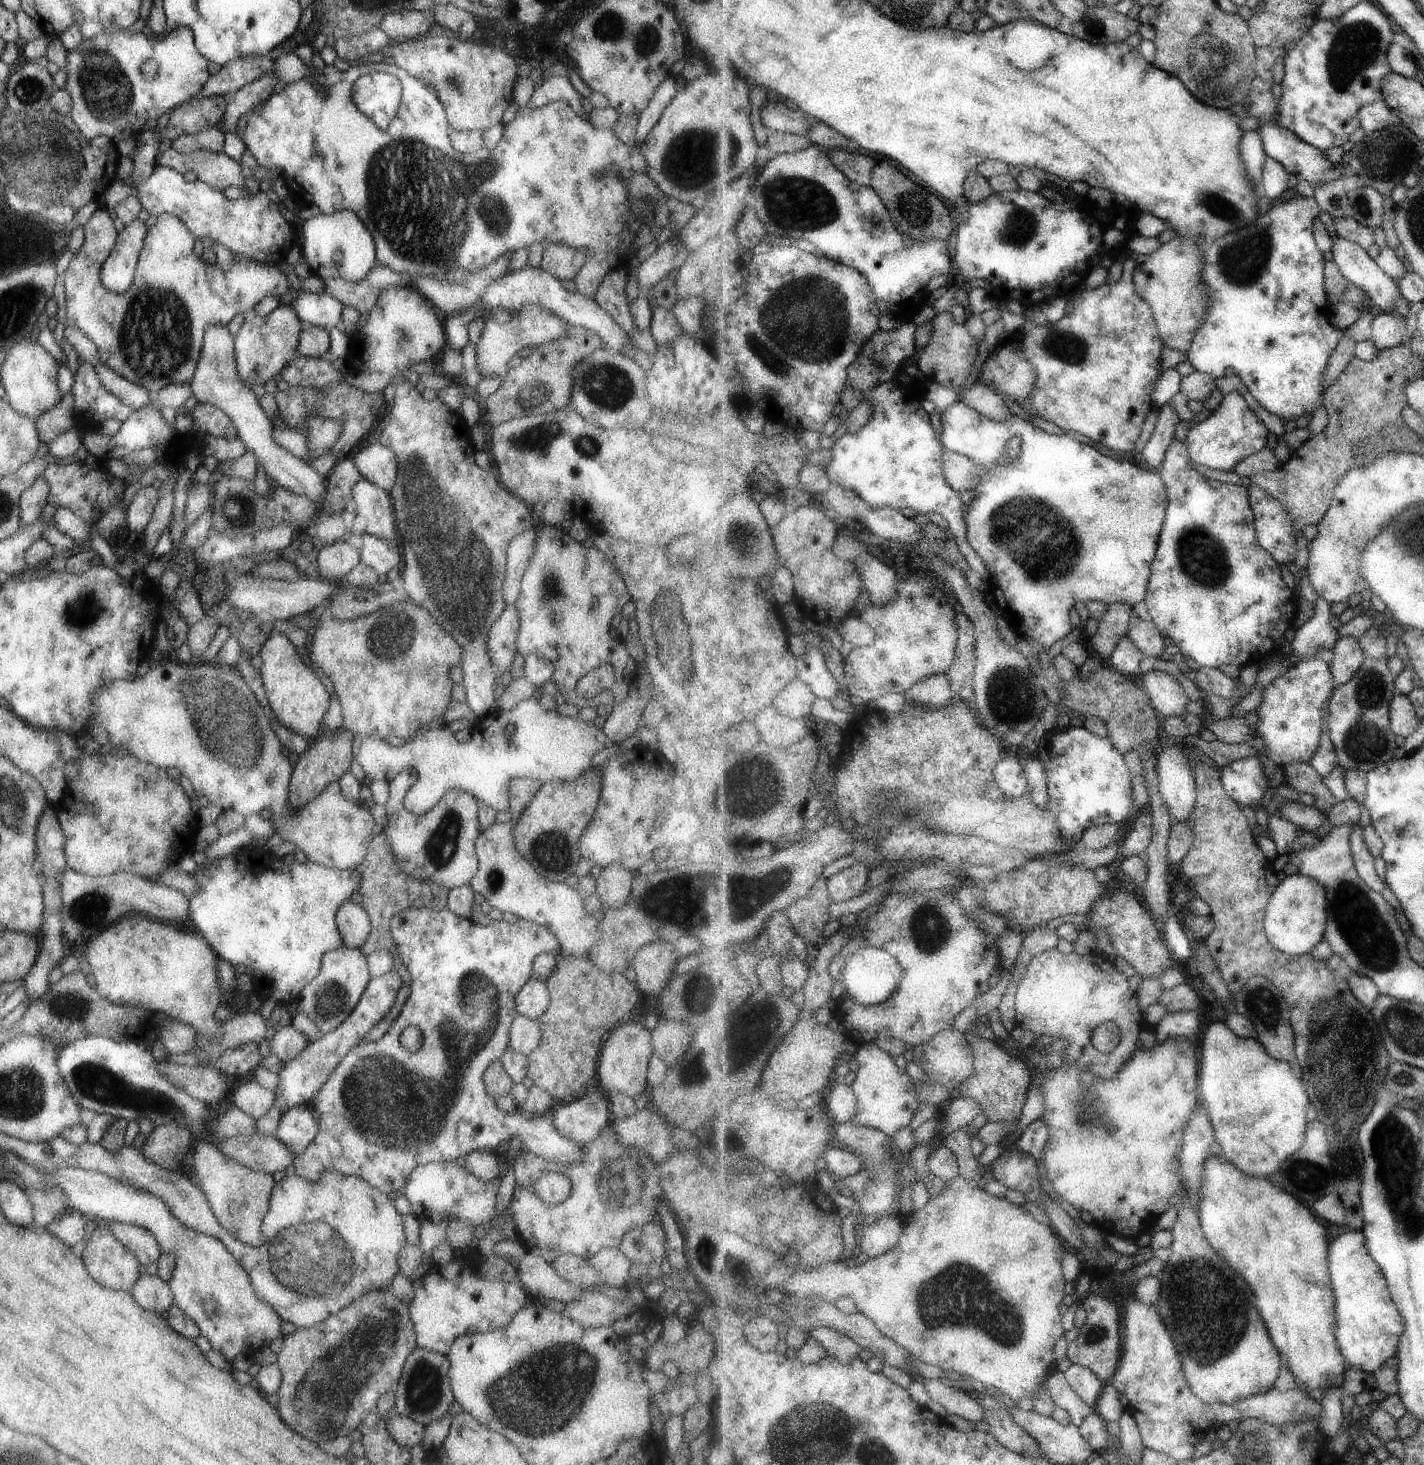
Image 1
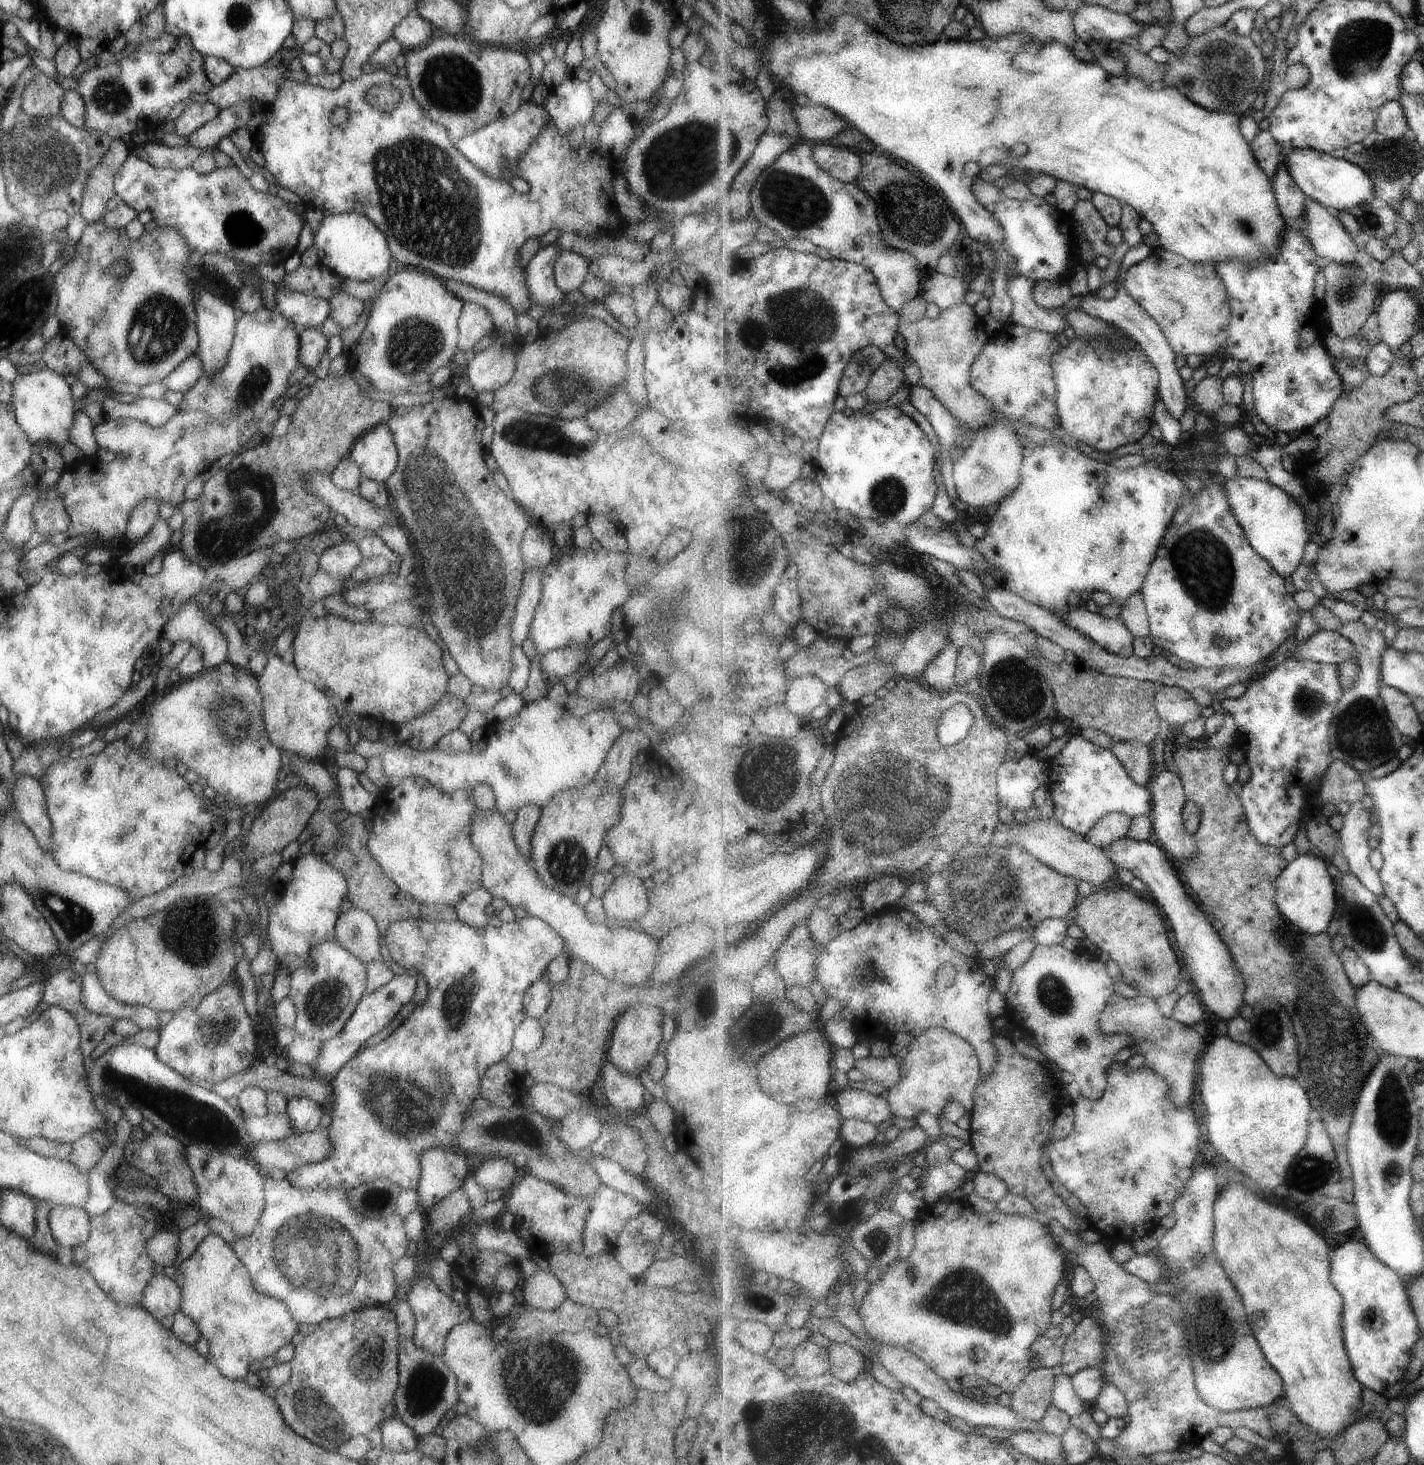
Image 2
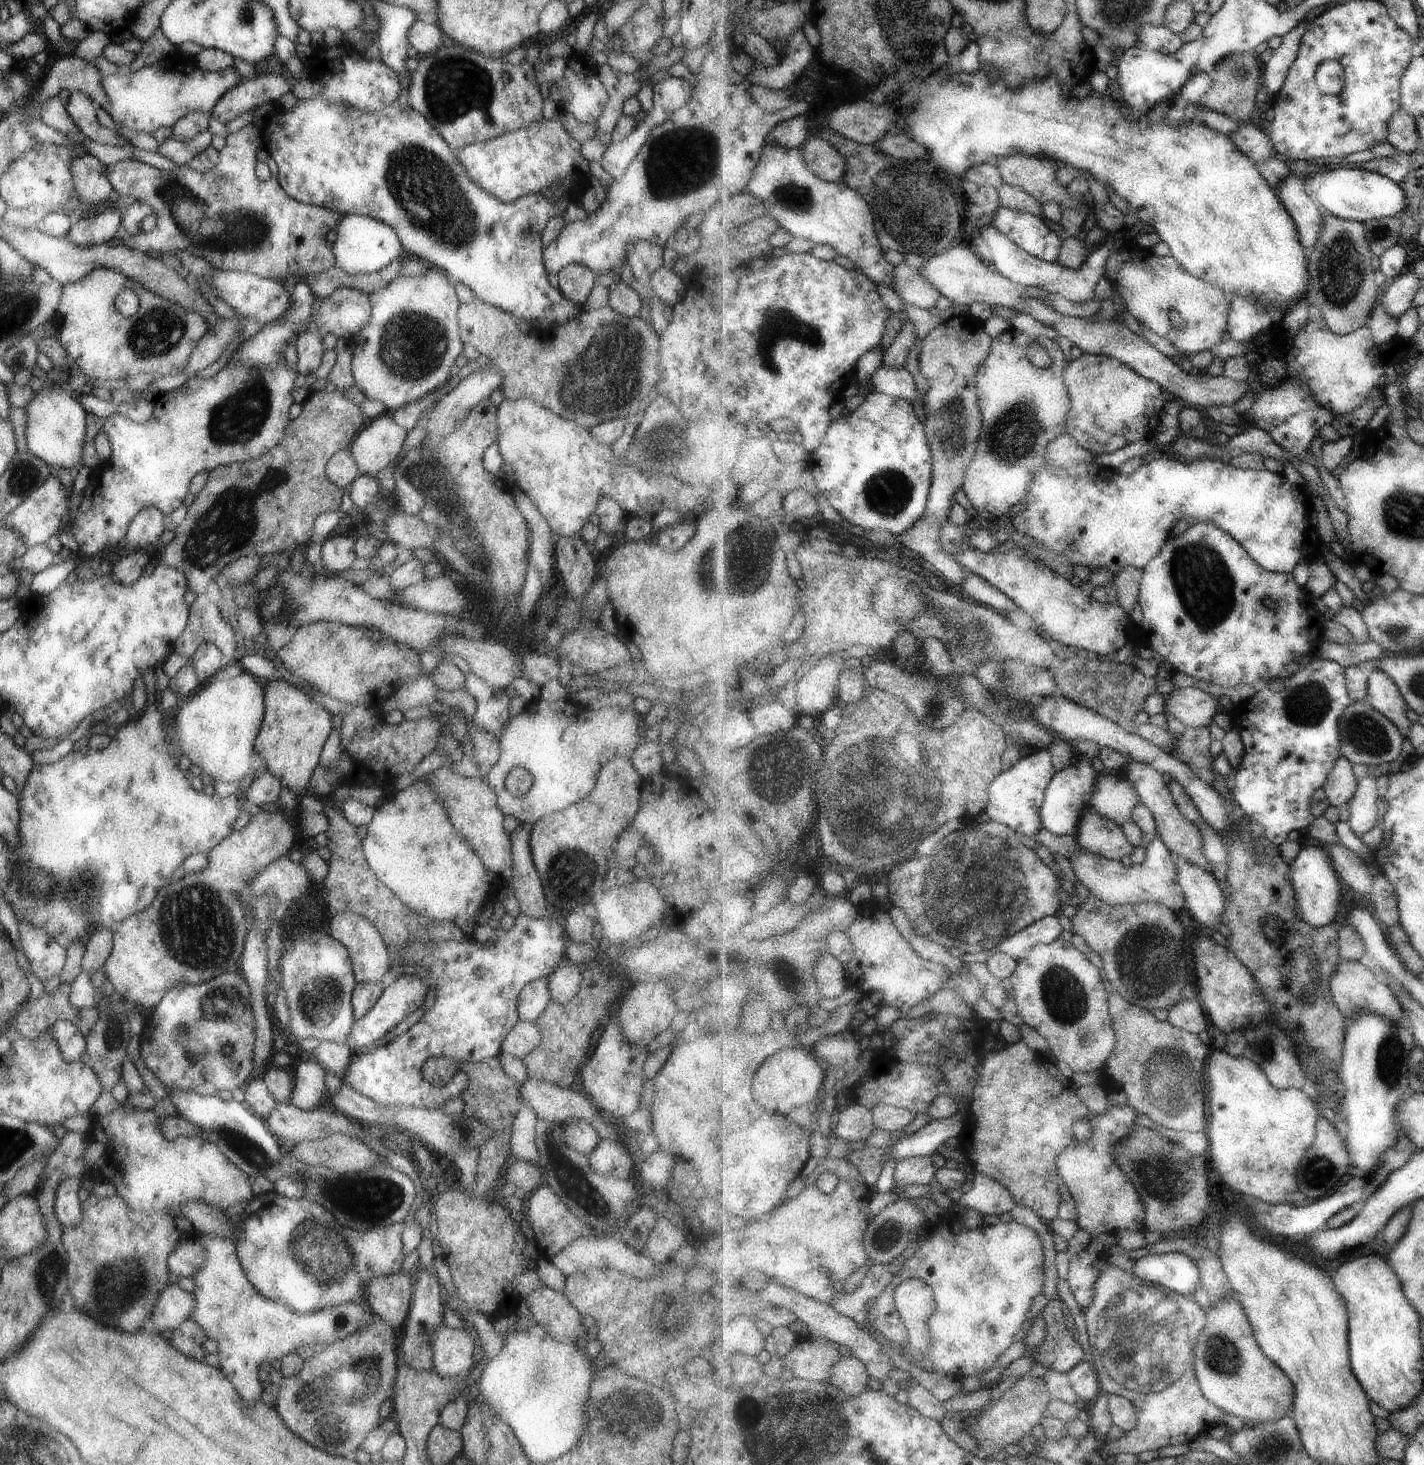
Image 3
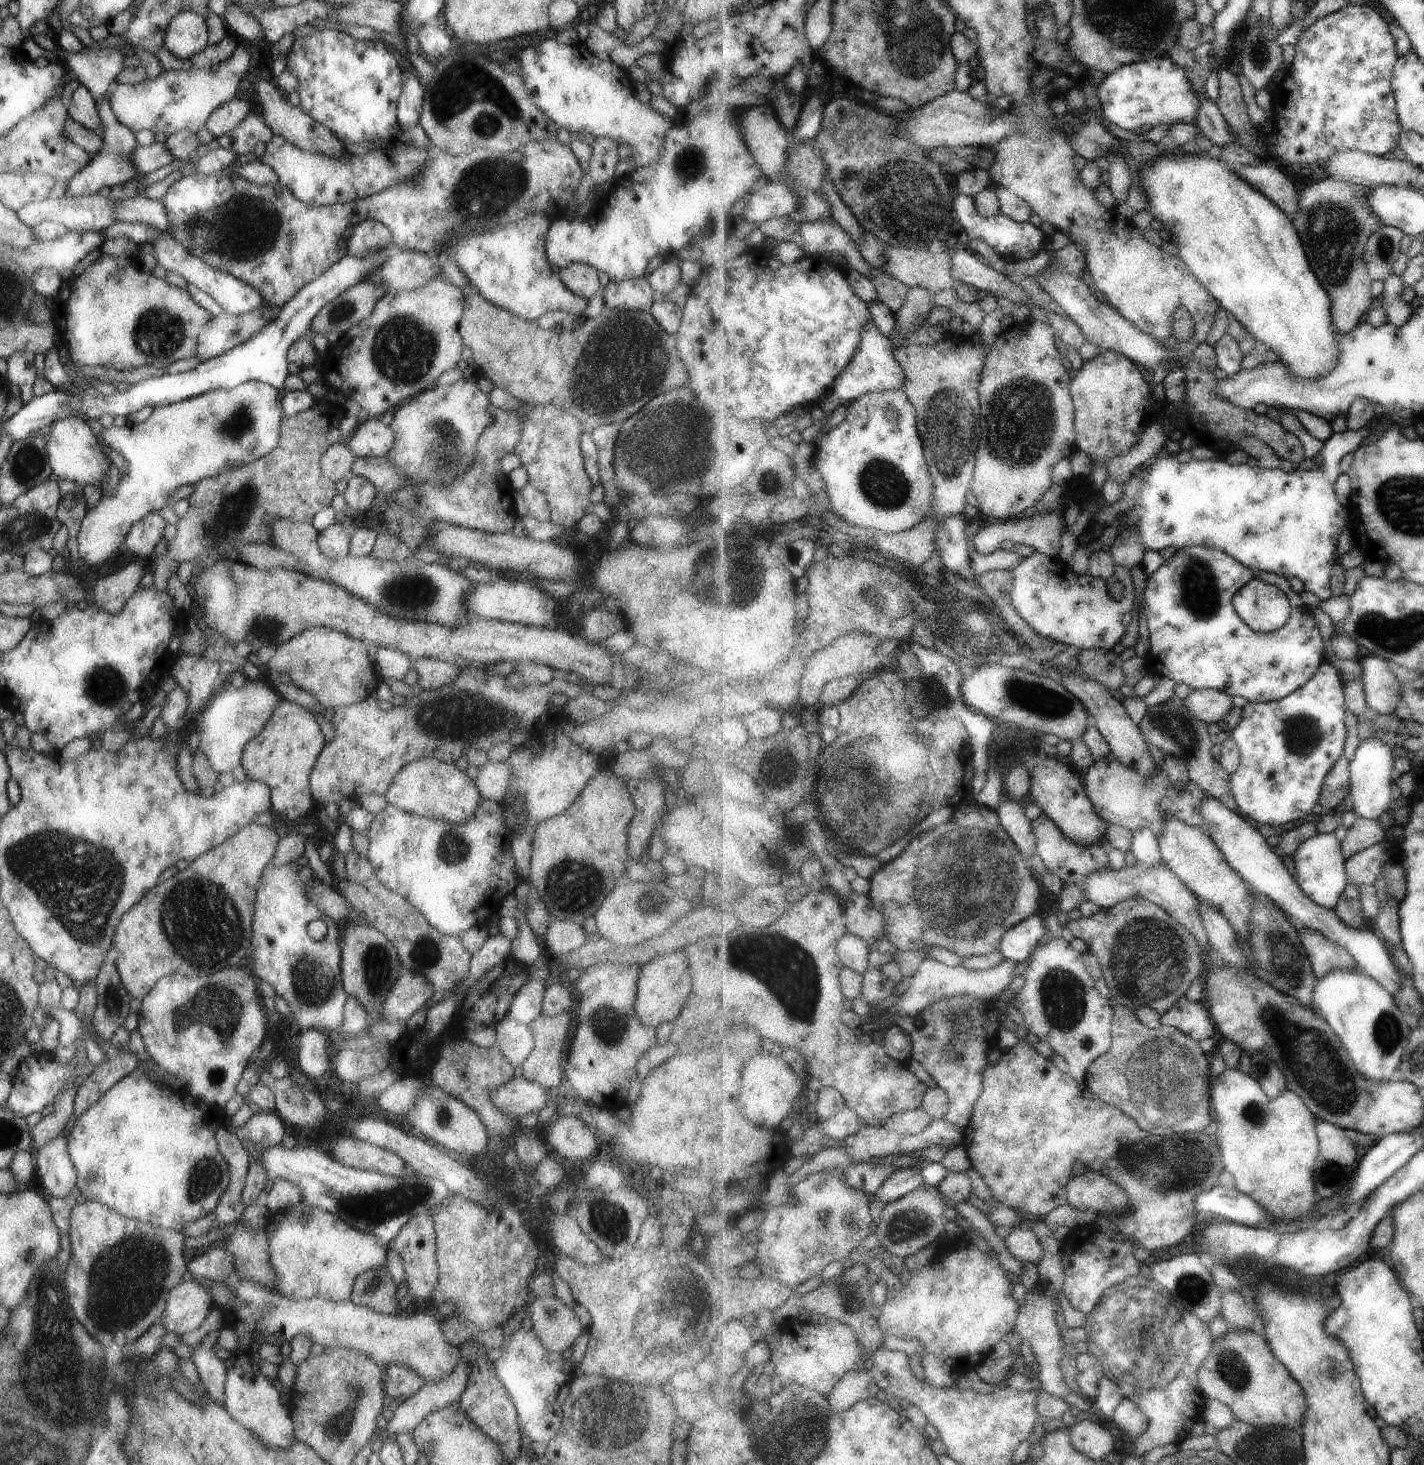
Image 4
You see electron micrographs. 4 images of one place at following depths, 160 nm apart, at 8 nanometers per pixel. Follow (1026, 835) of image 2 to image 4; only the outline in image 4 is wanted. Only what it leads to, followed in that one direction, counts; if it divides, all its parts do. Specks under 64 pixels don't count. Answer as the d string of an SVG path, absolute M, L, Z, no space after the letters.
M1165 862L1152 869L1137 863L1132 867L1125 867L1118 871L1110 868L1104 871L1097 871L1086 878L1083 889L1086 897L1103 909L1115 906L1118 902L1127 899L1134 899L1137 896L1154 902L1161 908L1166 909L1176 921L1179 921L1179 924L1190 930L1191 934L1199 940L1199 944L1205 952L1211 952L1212 946L1206 929L1205 919L1202 917L1200 900Z

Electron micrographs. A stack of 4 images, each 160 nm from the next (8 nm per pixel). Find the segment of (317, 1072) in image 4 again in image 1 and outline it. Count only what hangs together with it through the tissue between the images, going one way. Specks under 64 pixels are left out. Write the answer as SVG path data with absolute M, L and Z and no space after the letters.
M309 1105L289 1107L280 1116L273 1136L297 1156L312 1140L318 1129L318 1124L311 1115Z

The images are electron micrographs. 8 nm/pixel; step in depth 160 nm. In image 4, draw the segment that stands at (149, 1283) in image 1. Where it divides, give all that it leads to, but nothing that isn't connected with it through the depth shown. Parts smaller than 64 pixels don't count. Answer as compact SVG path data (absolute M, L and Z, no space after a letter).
M182 1280L169 1291L160 1323L171 1334L191 1332L203 1323L213 1303L207 1289L192 1280Z

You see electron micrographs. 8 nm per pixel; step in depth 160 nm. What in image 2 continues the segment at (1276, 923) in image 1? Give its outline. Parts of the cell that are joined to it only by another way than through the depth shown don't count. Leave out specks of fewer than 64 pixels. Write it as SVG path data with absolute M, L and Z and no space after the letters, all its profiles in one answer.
M1309 851L1294 858L1279 875L1276 884L1276 903L1288 923L1293 923L1308 935L1318 935L1327 931L1333 912L1338 905L1338 892L1329 874L1327 860Z

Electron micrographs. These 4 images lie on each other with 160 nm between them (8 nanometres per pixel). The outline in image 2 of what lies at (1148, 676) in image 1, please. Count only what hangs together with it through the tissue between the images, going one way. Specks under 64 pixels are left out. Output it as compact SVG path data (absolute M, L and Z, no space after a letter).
M1161 685L1156 694L1156 709L1170 726L1196 721L1202 714L1199 702L1181 687Z

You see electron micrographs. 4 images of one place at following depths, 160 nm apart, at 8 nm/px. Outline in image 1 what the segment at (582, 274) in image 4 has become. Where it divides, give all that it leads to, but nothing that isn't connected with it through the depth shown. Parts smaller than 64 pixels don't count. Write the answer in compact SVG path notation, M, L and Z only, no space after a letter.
M545 243L539 267L558 281L573 278L585 262L585 254L579 249L561 243Z

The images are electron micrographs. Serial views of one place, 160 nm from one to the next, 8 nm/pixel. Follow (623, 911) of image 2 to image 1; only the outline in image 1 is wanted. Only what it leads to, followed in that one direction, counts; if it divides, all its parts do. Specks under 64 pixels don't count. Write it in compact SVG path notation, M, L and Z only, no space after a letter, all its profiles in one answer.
M612 864L602 867L595 878L595 892L599 895L603 910L620 909L630 897L631 881L634 874L626 868Z

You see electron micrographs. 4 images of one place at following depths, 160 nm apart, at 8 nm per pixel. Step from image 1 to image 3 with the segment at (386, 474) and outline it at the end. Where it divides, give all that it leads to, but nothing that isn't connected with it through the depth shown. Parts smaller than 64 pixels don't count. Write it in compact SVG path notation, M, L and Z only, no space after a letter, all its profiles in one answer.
M392 412L379 414L379 418L376 417L375 420L371 420L349 443L348 451L351 458L356 462L359 474L375 476L376 472L383 469L399 452L407 431L392 420L392 415Z

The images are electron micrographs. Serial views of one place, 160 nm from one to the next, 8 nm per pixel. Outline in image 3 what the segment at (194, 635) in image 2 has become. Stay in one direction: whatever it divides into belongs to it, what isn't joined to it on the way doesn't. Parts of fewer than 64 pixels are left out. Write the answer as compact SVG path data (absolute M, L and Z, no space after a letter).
M205 642L194 650L187 662L193 667L199 687L209 679L221 675L224 665L219 649Z

